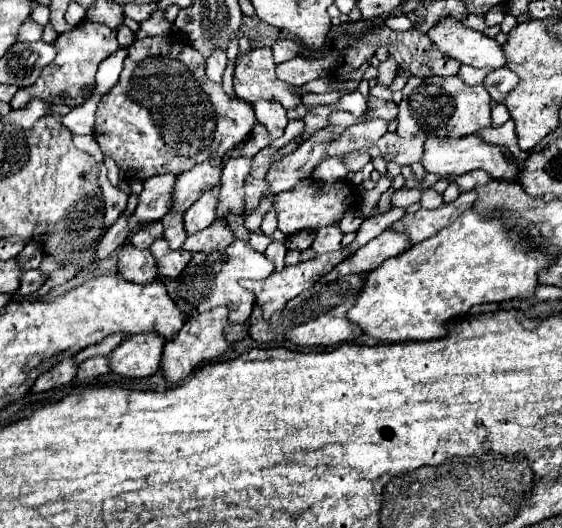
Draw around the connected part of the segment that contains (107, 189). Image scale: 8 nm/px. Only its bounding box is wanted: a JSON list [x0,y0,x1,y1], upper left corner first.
[98,163,128,232]

